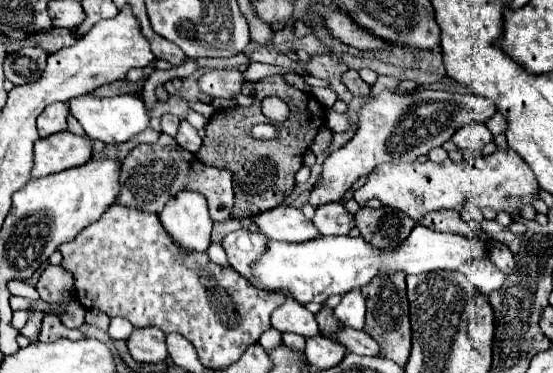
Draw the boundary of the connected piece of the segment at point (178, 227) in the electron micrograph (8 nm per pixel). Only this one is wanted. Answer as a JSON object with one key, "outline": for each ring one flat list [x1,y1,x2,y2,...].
{"outline":[[181,191,171,197,159,219,167,233,187,251,207,251,211,243,211,225,207,199,197,191]]}

